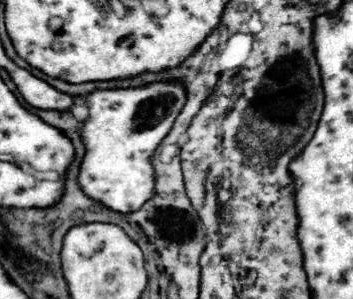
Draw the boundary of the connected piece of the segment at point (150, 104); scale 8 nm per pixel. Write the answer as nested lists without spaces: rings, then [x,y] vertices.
[[[155,82],[141,88],[123,88],[123,90],[97,90],[89,94],[87,108],[91,110],[87,120],[81,126],[81,140],[85,146],[85,156],[79,164],[79,186],[91,200],[101,202],[105,208],[121,214],[139,210],[155,194],[155,170],[153,170],[153,152],[161,140],[171,130],[177,114],[185,104],[187,92],[183,84],[177,82]]]

